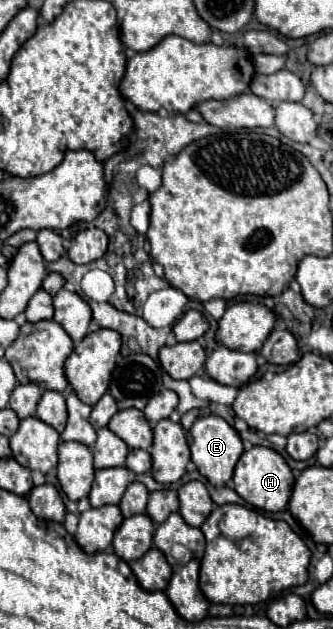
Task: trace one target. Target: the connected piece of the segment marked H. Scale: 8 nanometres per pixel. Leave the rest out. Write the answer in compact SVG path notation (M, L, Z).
M252 446L250 450L246 450L236 468L234 468L234 490L240 498L244 498L250 506L258 508L258 510L266 510L266 512L278 512L282 508L288 506L292 488L294 488L294 476L286 464L286 460L274 452L272 448L266 446Z

